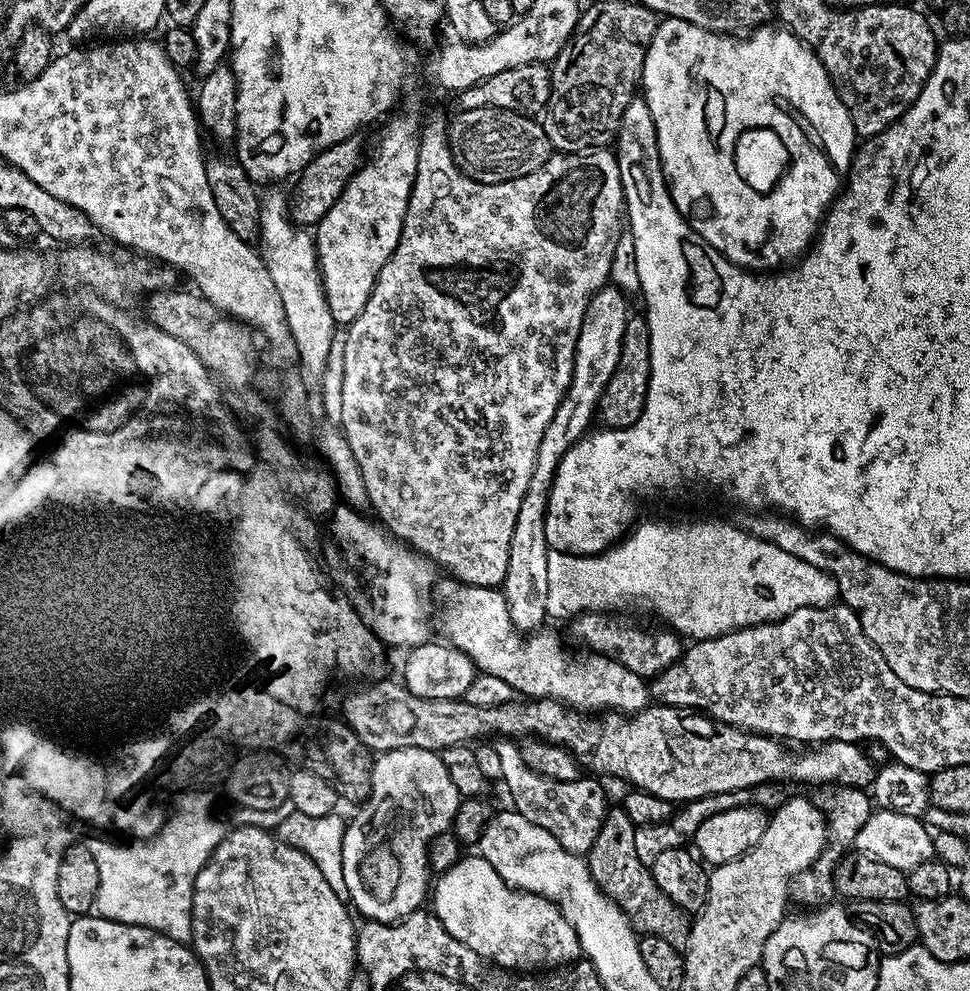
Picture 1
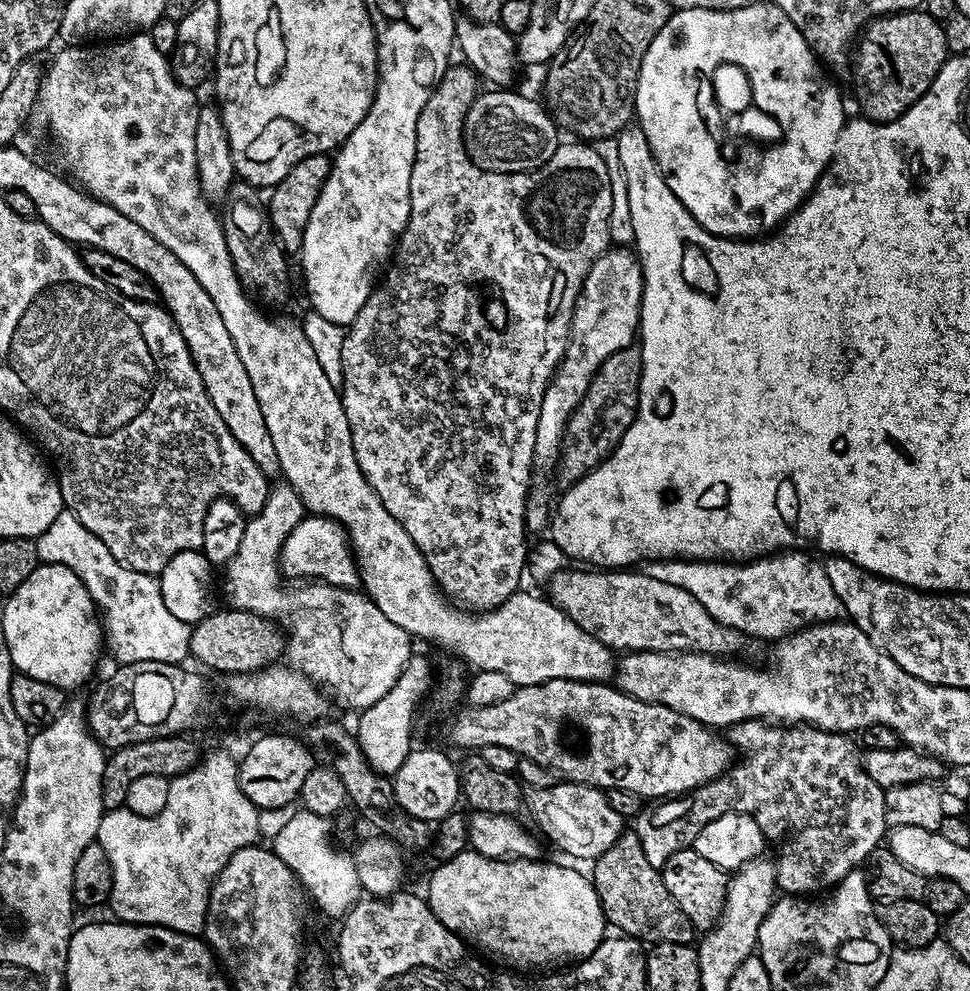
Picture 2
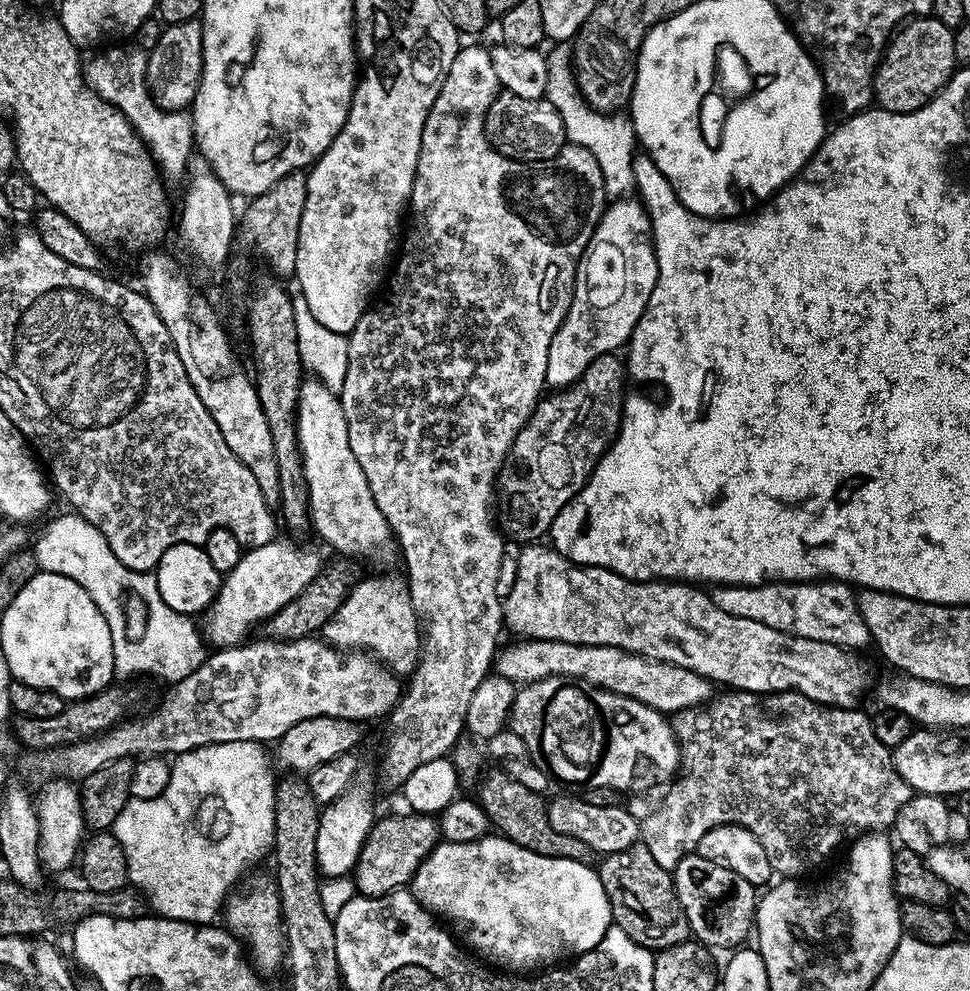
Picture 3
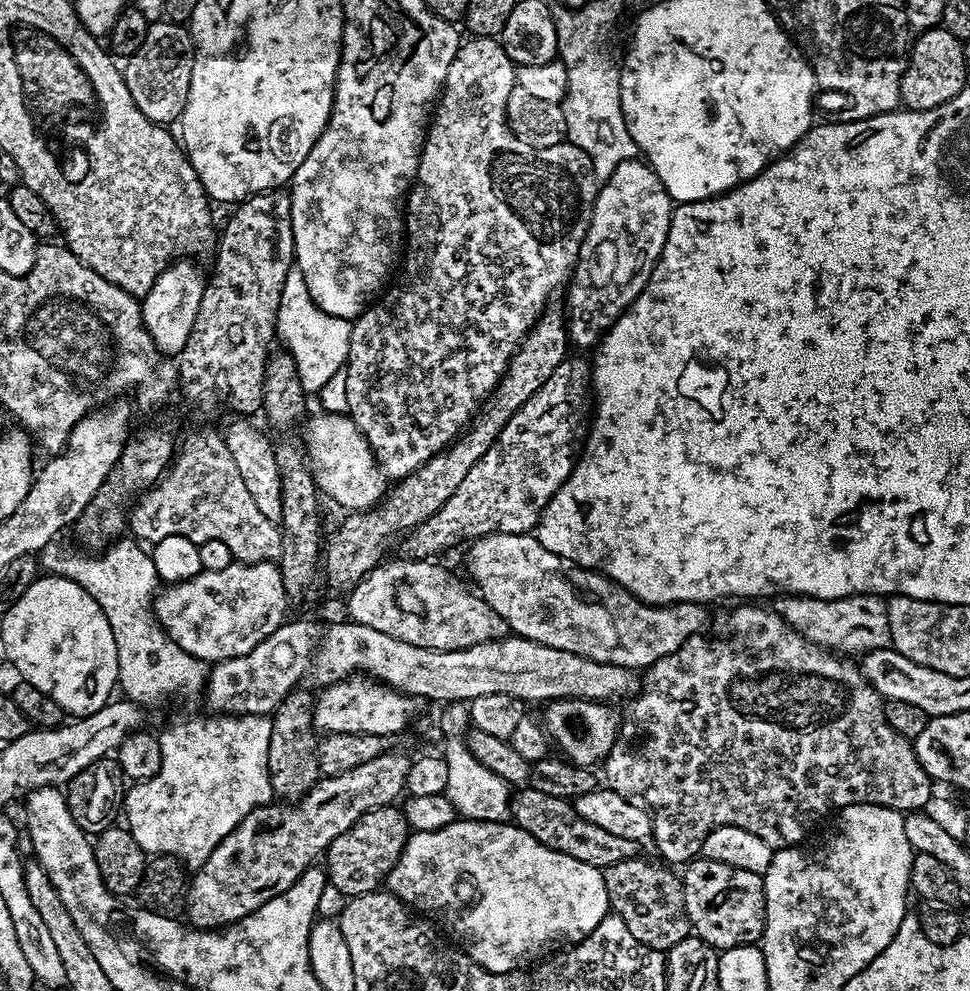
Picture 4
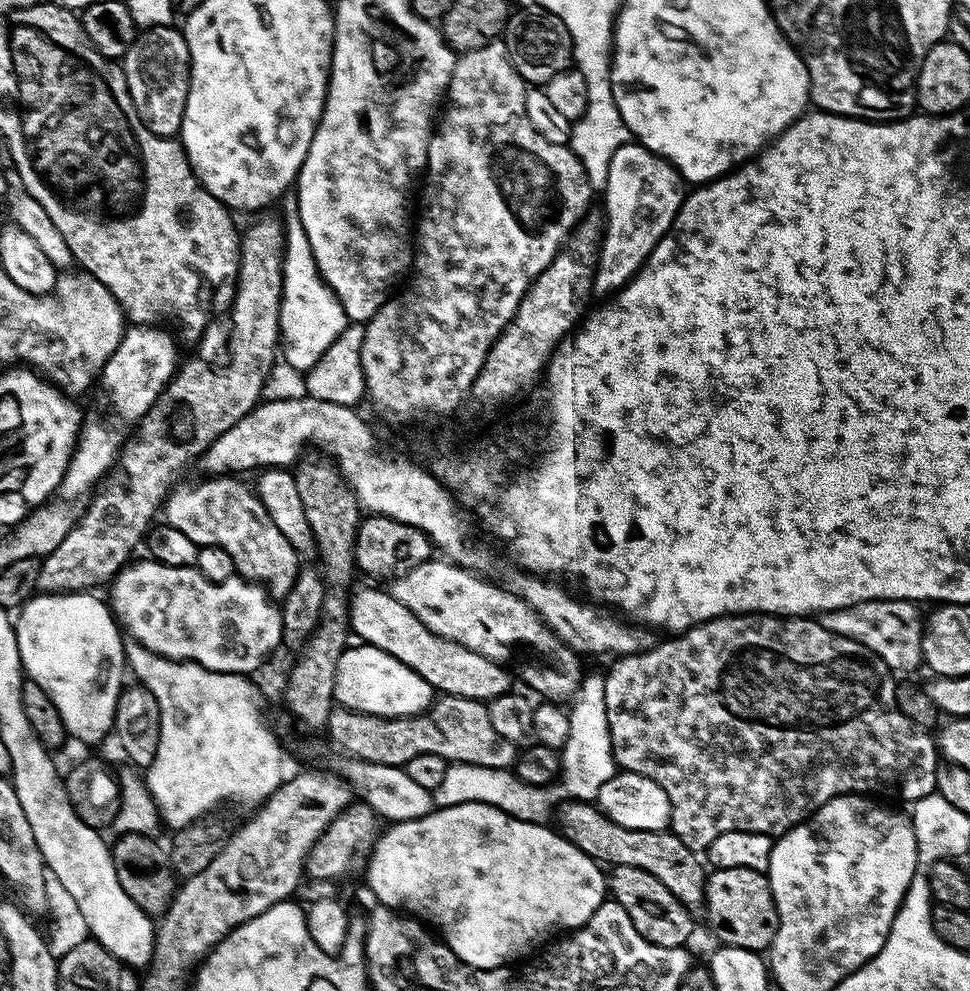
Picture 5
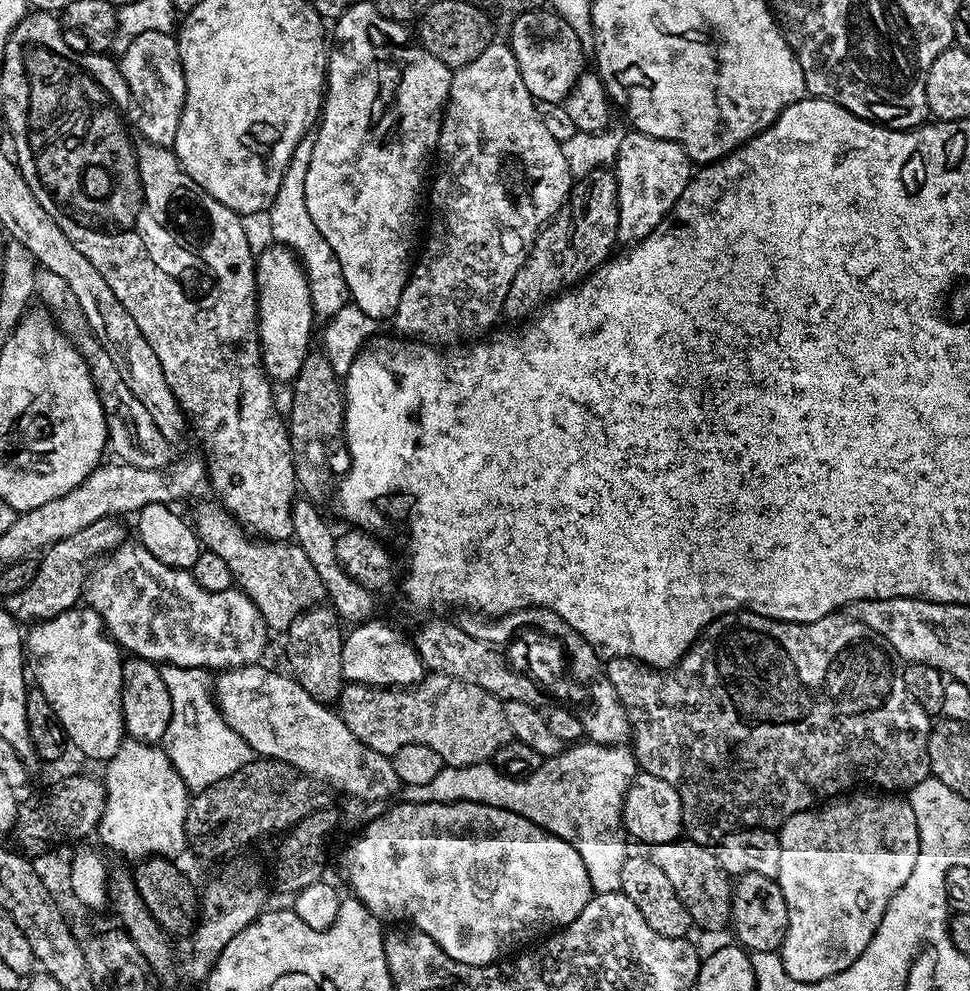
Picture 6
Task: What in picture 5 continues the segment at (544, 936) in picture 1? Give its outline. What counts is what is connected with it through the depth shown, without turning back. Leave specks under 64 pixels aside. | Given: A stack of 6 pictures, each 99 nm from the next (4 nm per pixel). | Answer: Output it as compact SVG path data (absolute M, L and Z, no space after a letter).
M466 802L445 808L433 807L432 812L422 818L410 818L389 823L376 837L376 845L372 848L372 855L369 856L366 865L367 872L368 888L376 895L375 903L377 905L394 908L404 914L411 914L415 919L433 929L440 928L439 939L448 945L450 951L463 964L469 964L472 968L502 968L519 961L516 960L519 956L529 955L528 957L531 957L541 947L539 944L543 942L544 936L553 935L552 937L555 937L557 934L567 934L581 928L594 914L594 910L598 910L598 906L603 904L606 899L605 869L597 861L590 859L585 852L578 850L578 846L574 846L564 836L561 836L555 827L514 818L503 812L501 808L495 808L482 802Z

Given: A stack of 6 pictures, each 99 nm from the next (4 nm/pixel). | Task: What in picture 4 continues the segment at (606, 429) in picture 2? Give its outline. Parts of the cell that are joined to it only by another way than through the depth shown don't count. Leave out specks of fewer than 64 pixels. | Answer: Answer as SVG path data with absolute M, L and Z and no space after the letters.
M574 356L556 366L550 378L511 416L510 422L500 431L490 449L470 468L466 477L462 478L461 485L443 506L401 539L401 553L407 559L432 560L436 554L460 544L465 545L481 536L489 536L498 531L506 534L531 533L540 523L544 508L552 501L556 491L568 481L568 475L577 462L578 444L573 440L581 441L587 435L592 396L591 361L587 357Z

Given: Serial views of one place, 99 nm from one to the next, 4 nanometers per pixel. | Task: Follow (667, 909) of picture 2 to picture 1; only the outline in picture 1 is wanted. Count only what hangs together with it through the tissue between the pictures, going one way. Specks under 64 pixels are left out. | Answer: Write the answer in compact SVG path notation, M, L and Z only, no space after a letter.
M621 806L609 807L604 813L604 821L598 830L598 838L594 838L594 846L590 846L590 850L586 853L588 869L600 890L605 892L628 915L628 920L637 933L666 938L666 942L670 942L670 946L683 949L690 938L692 920L689 913L681 909L674 901L671 901L663 892L662 887L658 886L658 883L654 880L651 867L644 864L642 858L638 858L638 850L634 847L636 830L637 825L631 820L630 815L626 814L624 808Z

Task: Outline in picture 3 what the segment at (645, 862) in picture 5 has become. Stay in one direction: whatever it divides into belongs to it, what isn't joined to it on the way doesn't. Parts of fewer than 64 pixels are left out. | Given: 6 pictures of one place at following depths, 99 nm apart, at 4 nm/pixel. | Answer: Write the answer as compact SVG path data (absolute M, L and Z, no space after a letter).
M506 770L485 774L484 785L480 788L480 796L478 795L478 803L480 809L488 816L491 827L507 840L518 842L518 846L526 850L534 850L534 854L542 854L550 858L585 859L584 843L550 826L545 797L539 792L522 786L519 782L514 782L514 778Z

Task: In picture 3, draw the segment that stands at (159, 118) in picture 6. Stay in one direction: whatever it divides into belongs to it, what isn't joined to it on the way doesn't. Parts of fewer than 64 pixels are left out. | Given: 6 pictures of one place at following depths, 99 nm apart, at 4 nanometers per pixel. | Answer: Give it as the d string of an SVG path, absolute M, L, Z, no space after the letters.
M199 19L169 24L161 31L158 42L148 52L146 79L148 93L167 112L179 112L191 105L202 78L202 30Z

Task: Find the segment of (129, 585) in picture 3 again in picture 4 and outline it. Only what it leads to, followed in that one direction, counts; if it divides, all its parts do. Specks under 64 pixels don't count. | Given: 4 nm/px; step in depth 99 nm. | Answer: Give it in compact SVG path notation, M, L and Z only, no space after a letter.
M117 539L99 554L59 548L59 543L53 542L39 553L40 567L45 573L78 582L106 614L118 650L118 688L127 699L145 702L172 696L183 688L188 692L199 688L201 691L208 678L209 665L186 654L178 642L164 633L156 620L154 597L158 592L158 577L152 557L145 549L144 552L140 549L143 547L139 543L124 539Z

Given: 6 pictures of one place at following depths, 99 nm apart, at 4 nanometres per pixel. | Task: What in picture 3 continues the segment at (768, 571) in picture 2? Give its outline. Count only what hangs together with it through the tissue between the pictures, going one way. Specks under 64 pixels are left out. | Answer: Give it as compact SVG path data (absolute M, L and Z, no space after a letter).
M831 578L823 582L765 582L751 586L716 586L711 589L718 610L738 618L762 622L770 630L782 630L798 638L830 642L840 648L869 647L868 627L856 605L857 595L849 585Z

